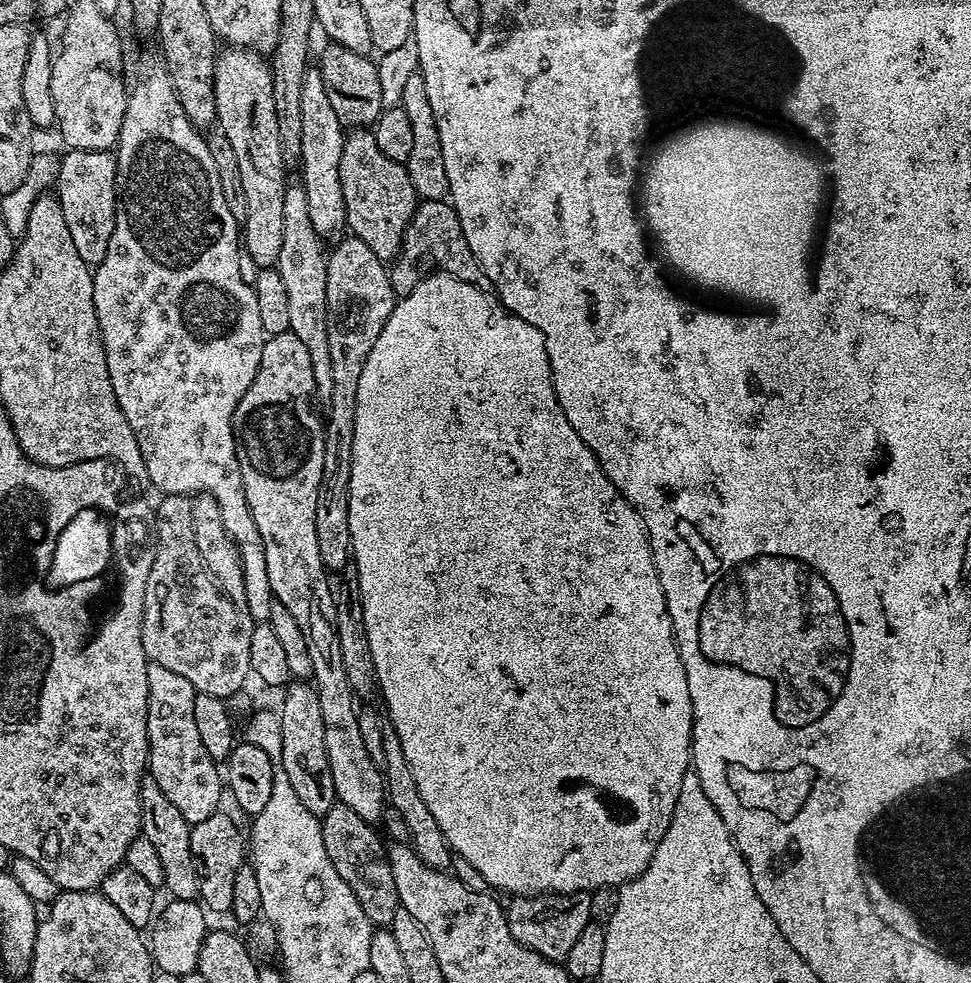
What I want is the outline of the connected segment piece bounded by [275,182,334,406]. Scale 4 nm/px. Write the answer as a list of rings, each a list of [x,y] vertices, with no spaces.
[[[300,182],[289,183],[284,201],[282,202],[282,251],[278,253],[276,269],[282,274],[282,282],[286,286],[286,310],[290,314],[288,331],[294,333],[301,340],[302,346],[310,353],[310,367],[314,369],[316,383],[316,403],[327,406],[330,394],[334,394],[334,378],[330,371],[330,334],[328,333],[328,307],[326,306],[326,266],[328,252],[325,241],[320,238],[310,222],[309,209],[306,207],[306,190]]]

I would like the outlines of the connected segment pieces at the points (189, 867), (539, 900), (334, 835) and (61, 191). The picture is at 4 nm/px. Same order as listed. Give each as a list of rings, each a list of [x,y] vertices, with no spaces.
[[[145,775],[140,784],[140,805],[142,806],[142,822],[140,831],[143,836],[150,838],[154,845],[158,858],[162,862],[162,874],[164,875],[164,888],[167,895],[174,900],[194,900],[200,898],[200,870],[190,850],[191,827],[182,818],[182,810],[162,794],[158,782],[154,778]]]
[[[545,892],[543,896],[515,897],[511,901],[513,904],[507,905],[506,908],[510,934],[514,934],[514,938],[522,946],[542,954],[544,960],[562,962],[570,954],[570,949],[574,946],[575,940],[578,939],[578,934],[582,934],[582,930],[586,930],[586,926],[593,923],[590,914],[591,901],[591,895],[587,892]]]
[[[337,802],[330,806],[320,822],[322,826],[322,843],[326,846],[326,855],[334,862],[334,870],[354,890],[354,898],[358,898],[358,906],[366,913],[366,918],[373,926],[390,926],[394,922],[394,914],[400,909],[398,886],[394,886],[394,874],[390,870],[388,850],[381,833],[375,832],[373,825],[367,820],[358,818],[350,806]]]
[[[73,148],[60,156],[54,194],[62,206],[66,227],[82,262],[95,266],[110,250],[110,234],[116,221],[116,158],[111,151],[87,152]]]

